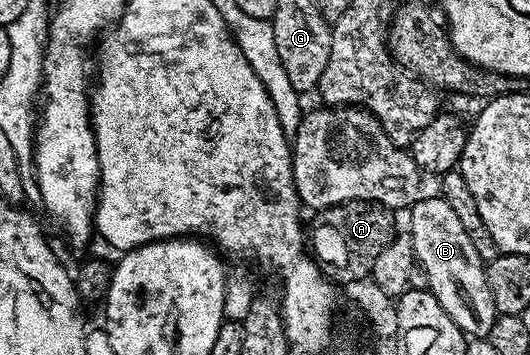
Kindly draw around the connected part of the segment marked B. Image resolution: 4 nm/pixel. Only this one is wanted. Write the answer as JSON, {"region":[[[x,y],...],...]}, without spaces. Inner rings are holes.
{"region":[[[442,195],[426,197],[416,201],[409,210],[409,236],[415,248],[415,260],[425,275],[429,275],[429,289],[437,303],[445,307],[445,315],[449,315],[468,338],[486,338],[497,314],[489,291],[485,262],[477,255],[477,247],[473,247],[469,235],[465,235],[461,219],[457,219],[447,200]]]}

